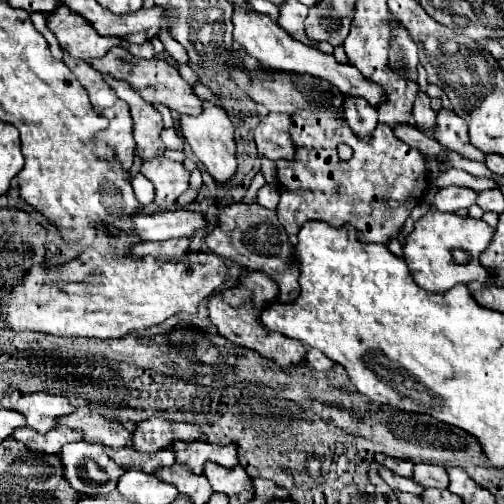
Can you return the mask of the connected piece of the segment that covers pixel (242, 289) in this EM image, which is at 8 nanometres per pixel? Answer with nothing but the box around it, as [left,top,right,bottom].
[207,272,307,370]

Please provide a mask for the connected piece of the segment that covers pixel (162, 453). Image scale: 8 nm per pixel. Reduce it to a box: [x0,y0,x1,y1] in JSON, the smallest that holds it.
[155,448,175,470]

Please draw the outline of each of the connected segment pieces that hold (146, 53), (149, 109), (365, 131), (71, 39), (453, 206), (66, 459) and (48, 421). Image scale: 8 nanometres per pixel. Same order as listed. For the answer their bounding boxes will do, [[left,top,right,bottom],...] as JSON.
[[129,42,153,58],[105,76,165,158],[343,96,377,142],[47,4,121,62],[433,186,477,212],[61,442,127,496],[15,392,75,432]]

